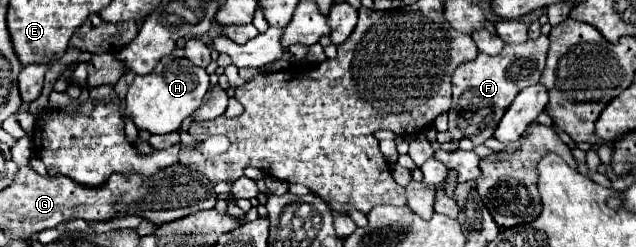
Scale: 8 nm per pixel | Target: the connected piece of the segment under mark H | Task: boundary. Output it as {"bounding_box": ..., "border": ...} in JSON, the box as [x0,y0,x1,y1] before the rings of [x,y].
{"bounding_box":[126,56,210,134],"border":[[[164,56],[150,74],[134,78],[126,94],[126,110],[138,130],[148,130],[150,134],[176,132],[182,120],[188,118],[202,104],[208,88],[210,80],[204,68],[194,66],[186,58]]]}

